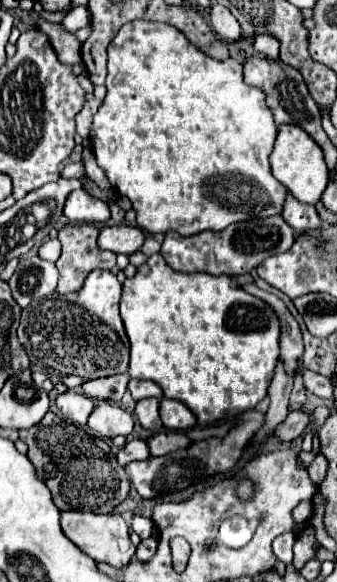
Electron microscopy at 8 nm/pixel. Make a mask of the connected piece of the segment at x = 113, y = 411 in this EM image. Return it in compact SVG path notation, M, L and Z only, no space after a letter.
M100 402L88 418L88 428L102 438L128 436L134 428L134 418L130 412L126 412L118 404Z

